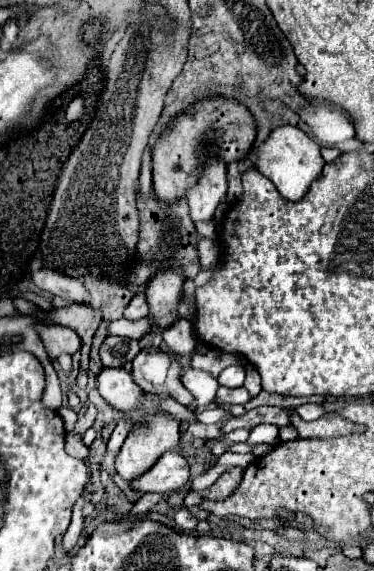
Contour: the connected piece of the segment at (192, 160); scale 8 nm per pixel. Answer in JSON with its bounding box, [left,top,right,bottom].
[153,97,255,203]

